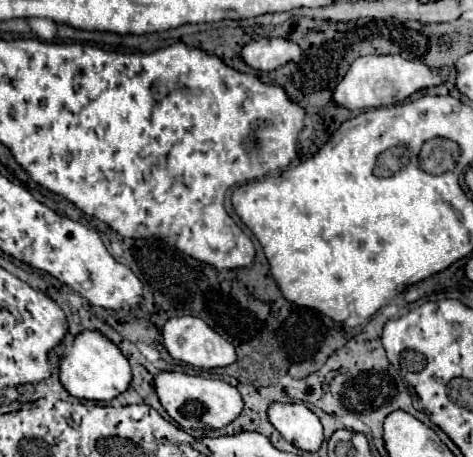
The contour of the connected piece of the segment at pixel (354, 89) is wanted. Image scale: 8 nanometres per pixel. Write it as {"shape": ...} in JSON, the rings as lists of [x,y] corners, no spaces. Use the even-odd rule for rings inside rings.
{"shape":[[[368,55],[354,61],[346,77],[340,81],[334,91],[334,101],[346,109],[368,109],[368,107],[384,107],[402,103],[412,93],[428,87],[438,87],[446,83],[444,69],[432,69],[420,61],[408,61],[402,57],[386,57],[386,55]]]}

